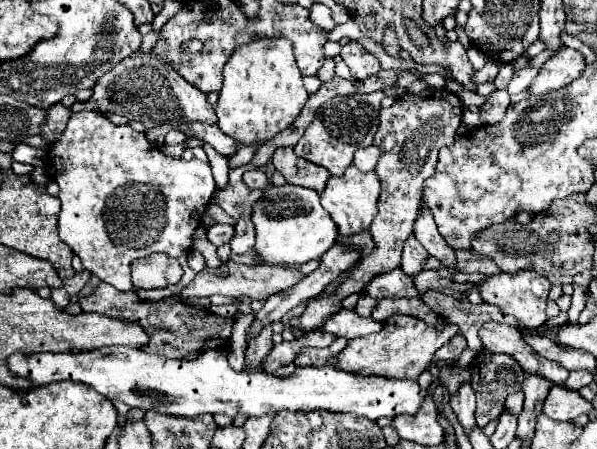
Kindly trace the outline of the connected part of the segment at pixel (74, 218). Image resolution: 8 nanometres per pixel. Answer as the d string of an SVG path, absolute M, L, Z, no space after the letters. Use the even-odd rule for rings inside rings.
M75 112L71 118L69 118L69 124L67 124L67 130L63 132L63 136L51 146L49 150L49 164L53 168L53 176L55 176L55 182L59 184L61 188L61 194L59 194L59 200L61 200L61 212L59 212L59 236L61 240L81 258L85 270L89 270L93 276L97 276L101 282L105 284L111 284L115 286L117 290L129 290L129 264L135 260L135 258L145 258L153 252L165 252L169 256L175 256L181 266L183 266L183 272L185 276L181 278L179 284L171 285L160 289L139 289L138 297L140 300L146 302L157 302L169 296L175 296L177 292L181 292L193 278L195 278L195 272L189 268L187 264L187 254L191 252L191 246L193 246L193 232L195 228L201 224L201 216L205 214L207 210L207 204L211 202L211 196L213 196L213 176L211 176L211 166L193 158L193 160L181 160L181 158L169 158L165 156L159 148L155 148L151 142L147 142L145 134L143 132L135 132L133 128L129 126L115 126L105 114L99 114L99 112Z

